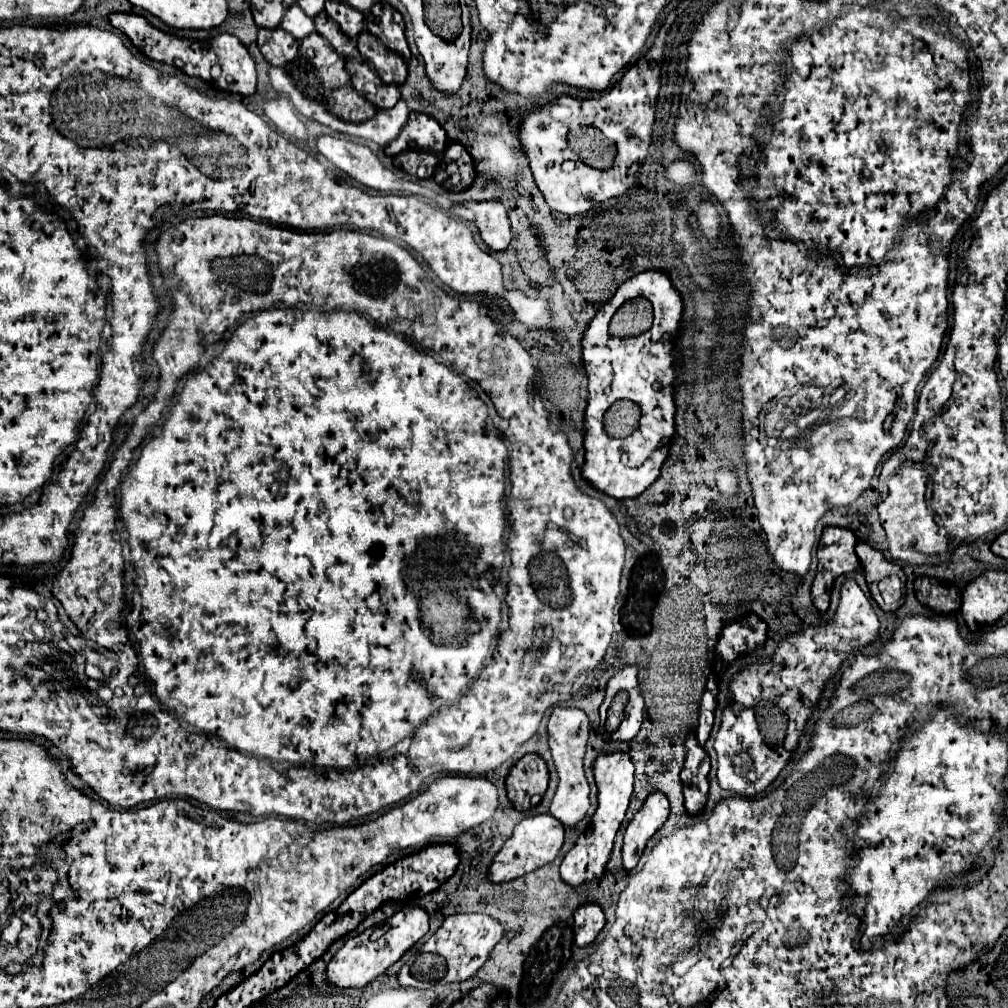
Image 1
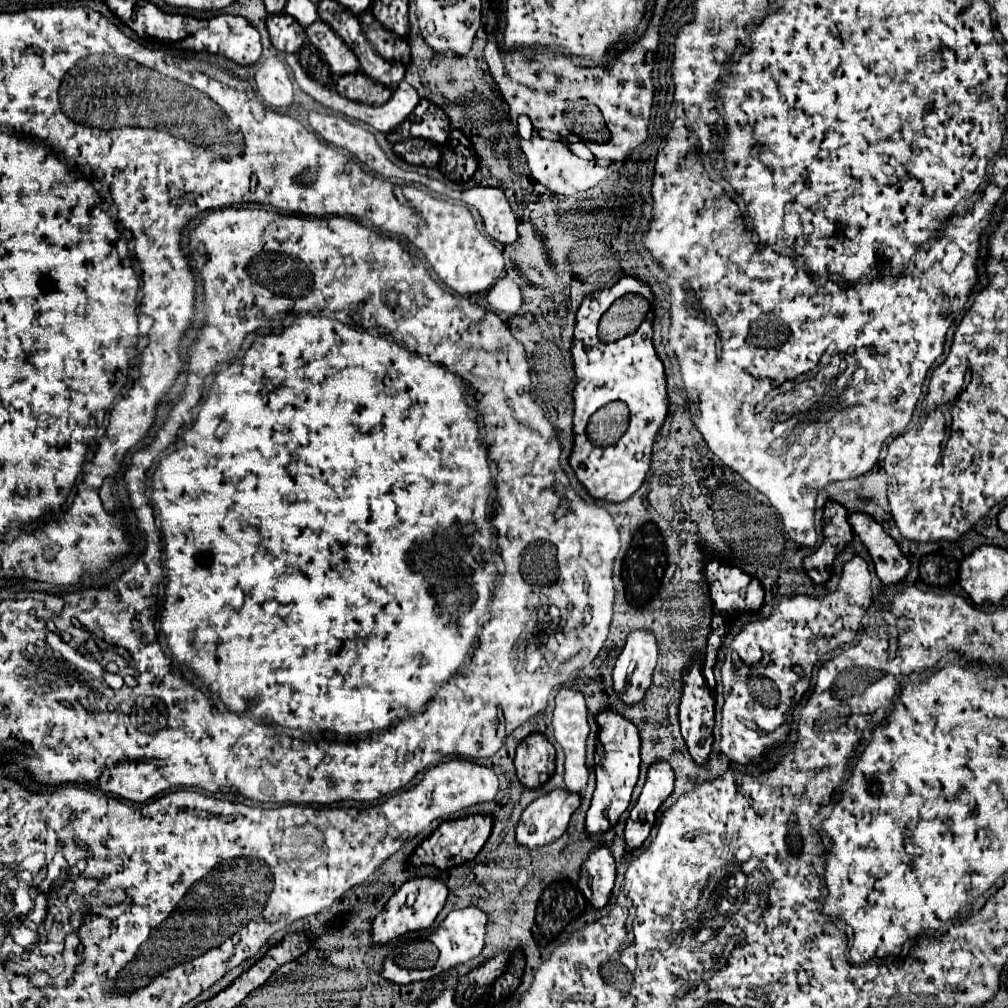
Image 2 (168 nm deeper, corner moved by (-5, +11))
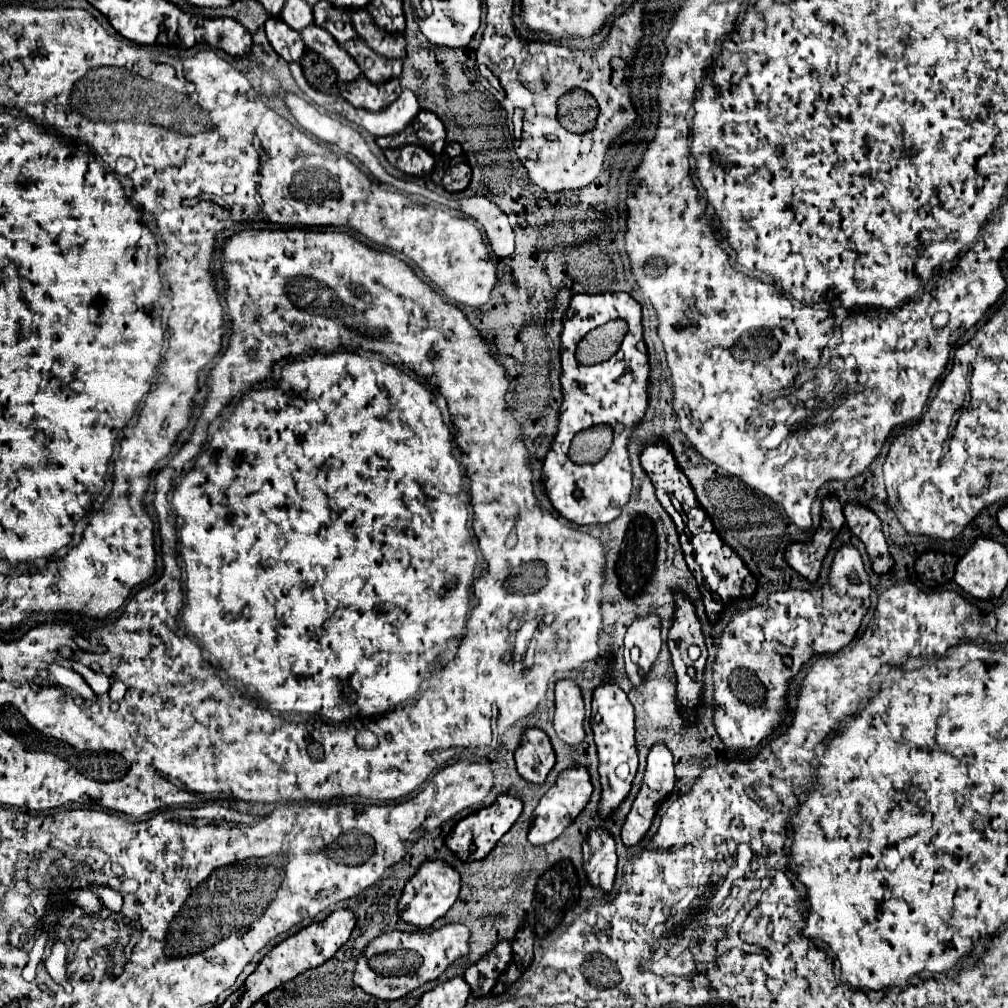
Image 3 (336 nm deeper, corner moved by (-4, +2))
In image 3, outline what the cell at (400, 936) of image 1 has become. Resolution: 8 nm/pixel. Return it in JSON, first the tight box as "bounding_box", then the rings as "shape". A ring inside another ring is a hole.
{"bounding_box":[398,862,460,928],"shape":[[[426,862],[406,882],[400,904],[398,904],[398,914],[404,922],[408,922],[416,928],[430,928],[438,918],[446,916],[446,912],[456,902],[458,892],[460,892],[460,876],[456,870],[452,870],[444,862]]]}

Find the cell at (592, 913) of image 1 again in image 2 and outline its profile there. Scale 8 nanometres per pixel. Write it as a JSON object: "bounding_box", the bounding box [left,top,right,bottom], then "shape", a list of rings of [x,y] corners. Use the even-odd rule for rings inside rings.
{"bounding_box":[579,845,615,909],"shape":[[[599,845],[581,867],[579,889],[595,909],[601,909],[607,905],[611,897],[613,883],[615,883],[615,857],[607,845]]]}

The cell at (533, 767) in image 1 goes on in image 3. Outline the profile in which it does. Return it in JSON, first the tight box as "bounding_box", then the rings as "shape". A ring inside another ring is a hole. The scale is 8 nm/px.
{"bounding_box":[514,728,556,784],"shape":[[[538,728],[526,730],[518,750],[514,752],[514,758],[516,758],[518,774],[524,780],[534,782],[534,784],[544,784],[546,776],[550,774],[550,770],[556,764],[552,744],[550,744],[546,732],[538,730]]]}

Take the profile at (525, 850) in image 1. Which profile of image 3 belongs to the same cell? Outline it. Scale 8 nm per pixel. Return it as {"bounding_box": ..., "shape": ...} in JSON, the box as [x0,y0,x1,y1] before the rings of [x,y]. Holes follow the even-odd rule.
{"bounding_box":[528,768,592,846],"shape":[[[586,768],[564,770],[558,776],[556,784],[542,796],[540,804],[536,806],[534,820],[532,820],[532,826],[528,832],[528,842],[534,846],[544,846],[544,844],[556,840],[574,822],[574,818],[584,810],[584,806],[590,800],[590,794],[592,794],[592,784],[590,784],[590,776],[588,776]]]}

